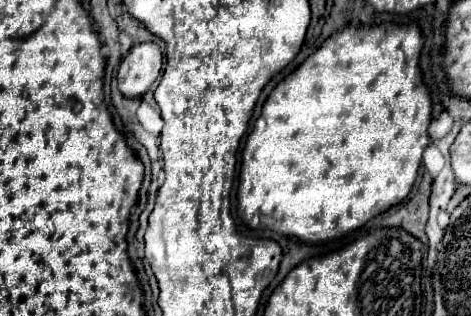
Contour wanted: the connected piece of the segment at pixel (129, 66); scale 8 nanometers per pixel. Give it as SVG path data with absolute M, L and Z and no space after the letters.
M157 43L133 45L119 65L119 91L125 97L141 97L159 77L161 67L163 55Z

